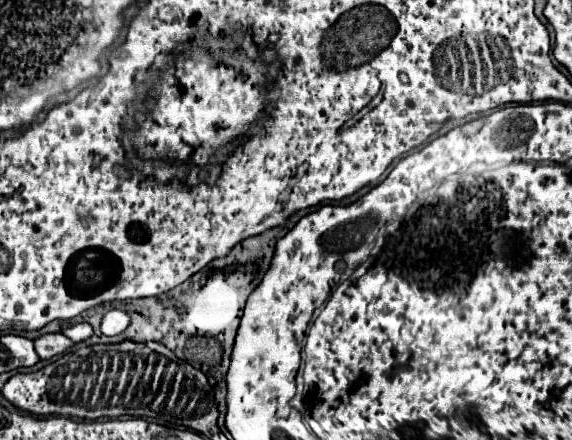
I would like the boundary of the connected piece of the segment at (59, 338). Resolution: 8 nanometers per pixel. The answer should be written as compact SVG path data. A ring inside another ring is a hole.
M44 334L44 336L38 336L34 340L34 348L36 348L36 354L42 358L42 360L48 360L56 354L62 354L66 352L74 342L70 338L66 338L64 334Z

